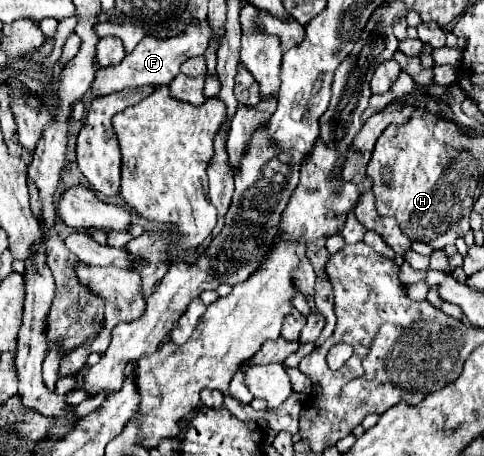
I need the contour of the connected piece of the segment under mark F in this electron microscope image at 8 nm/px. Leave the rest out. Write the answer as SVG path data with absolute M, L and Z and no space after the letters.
M197 21L195 25L187 25L187 29L175 37L169 39L155 39L155 37L145 37L133 53L129 53L119 65L115 67L105 67L97 71L95 81L93 81L93 93L95 95L109 95L115 91L121 91L125 87L143 87L143 85L169 85L173 77L179 73L179 67L185 59L203 55L209 39L213 37L213 31L209 29L207 21Z

